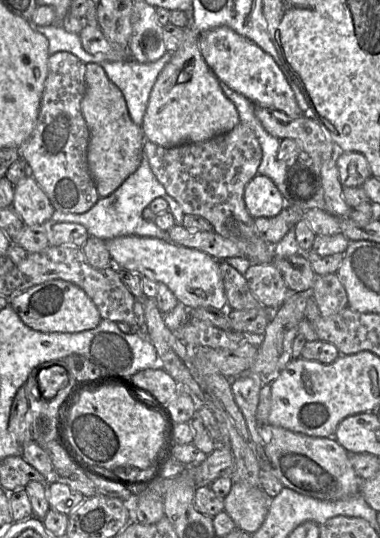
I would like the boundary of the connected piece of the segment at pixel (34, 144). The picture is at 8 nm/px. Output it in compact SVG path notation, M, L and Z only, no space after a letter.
M60 51L49 56L48 74L36 125L30 137L18 148L21 157L29 165L30 175L48 196L55 210L64 213L85 213L100 199L88 167L90 131L81 109L81 102L86 92L85 74L86 63L71 52Z

